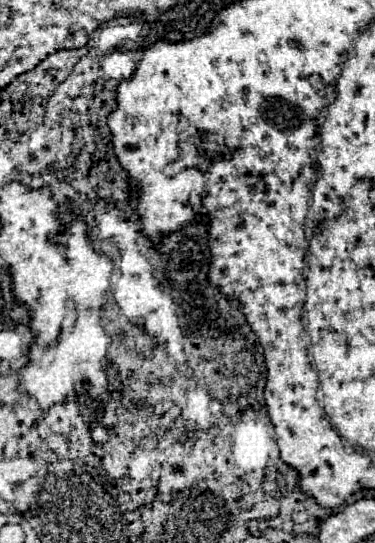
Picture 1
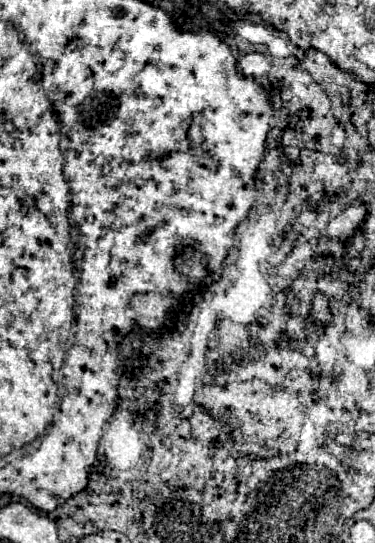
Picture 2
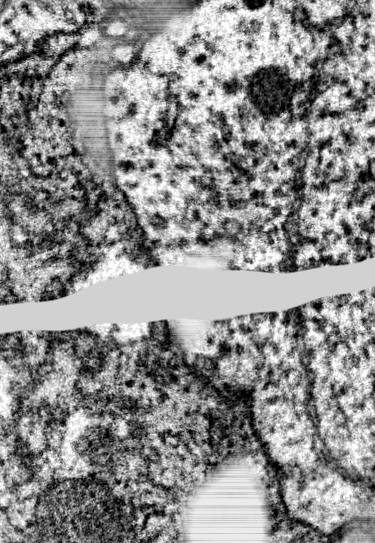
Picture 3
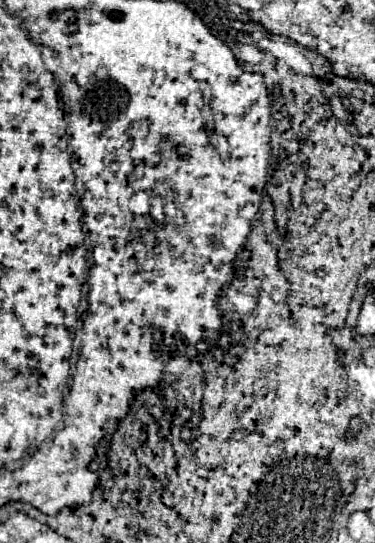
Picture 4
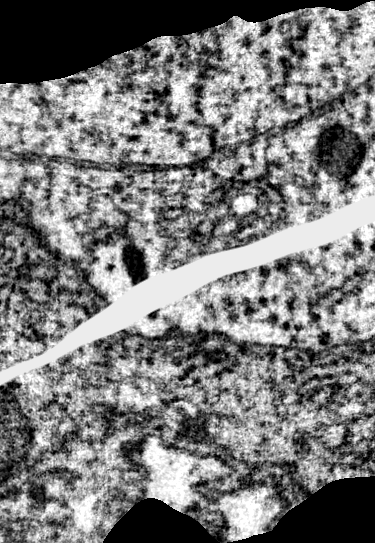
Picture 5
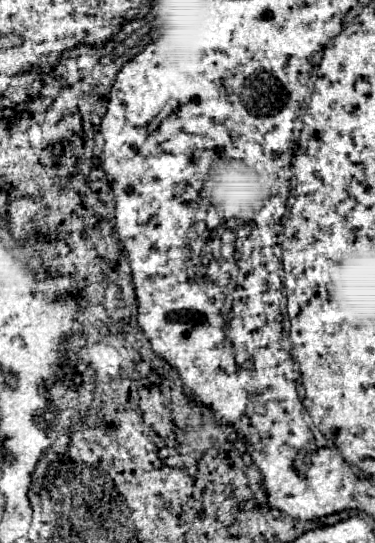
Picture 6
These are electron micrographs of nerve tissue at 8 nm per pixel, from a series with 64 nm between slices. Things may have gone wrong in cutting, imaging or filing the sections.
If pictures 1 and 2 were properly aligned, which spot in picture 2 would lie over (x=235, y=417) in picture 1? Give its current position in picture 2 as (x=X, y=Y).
(x=139, y=417)

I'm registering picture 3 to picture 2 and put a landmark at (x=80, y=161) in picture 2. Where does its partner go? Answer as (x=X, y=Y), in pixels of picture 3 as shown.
(x=293, y=148)

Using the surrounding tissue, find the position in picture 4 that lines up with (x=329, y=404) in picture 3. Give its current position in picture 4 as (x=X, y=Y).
(x=47, y=386)

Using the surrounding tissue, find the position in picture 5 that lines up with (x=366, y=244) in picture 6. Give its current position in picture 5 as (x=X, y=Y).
(x=180, y=83)

